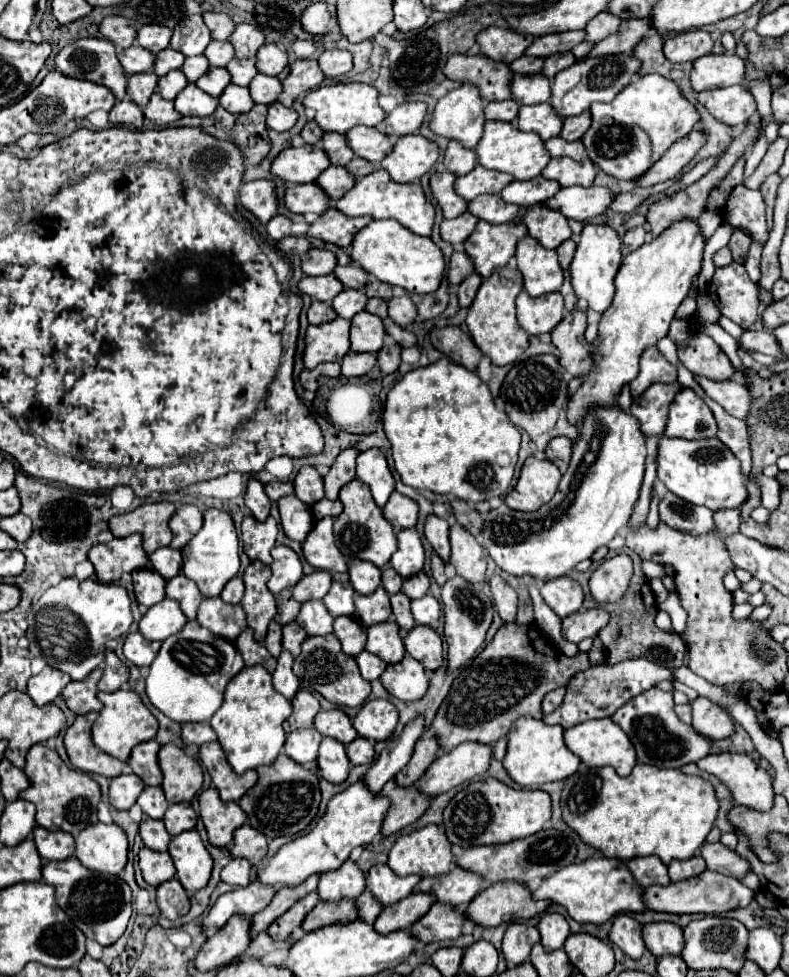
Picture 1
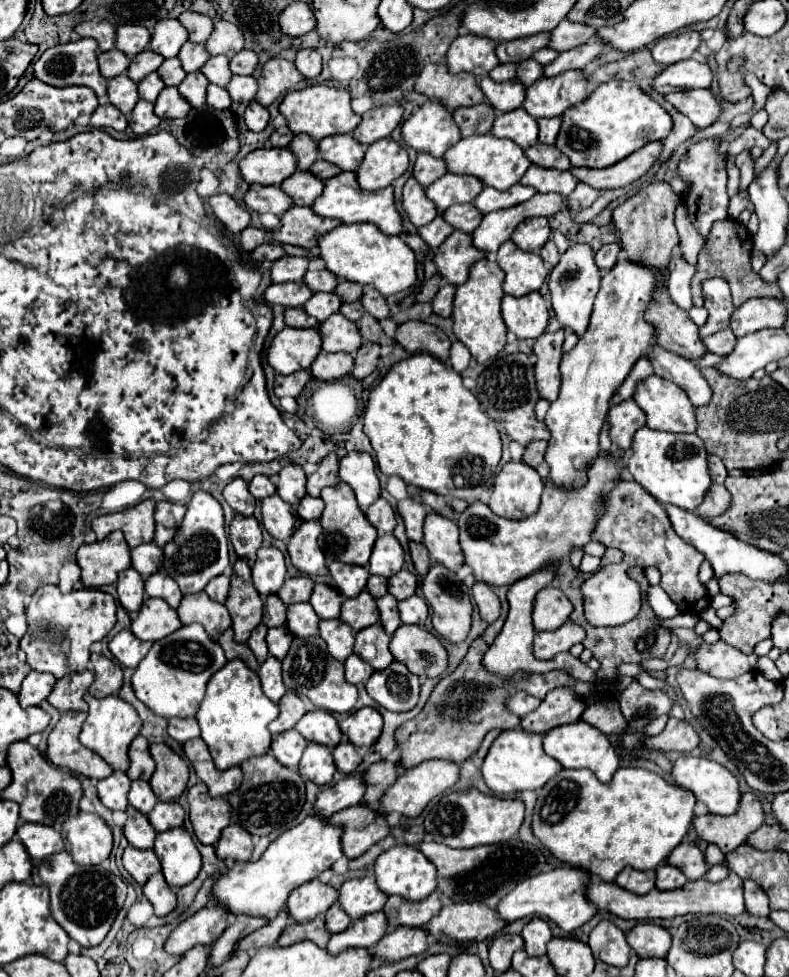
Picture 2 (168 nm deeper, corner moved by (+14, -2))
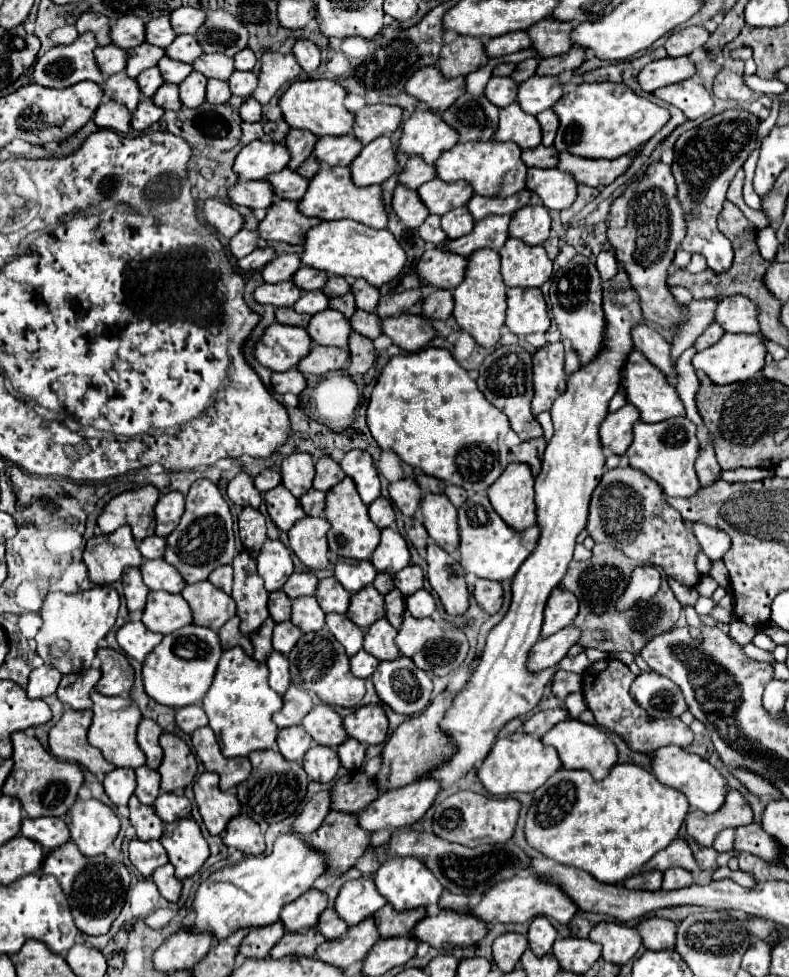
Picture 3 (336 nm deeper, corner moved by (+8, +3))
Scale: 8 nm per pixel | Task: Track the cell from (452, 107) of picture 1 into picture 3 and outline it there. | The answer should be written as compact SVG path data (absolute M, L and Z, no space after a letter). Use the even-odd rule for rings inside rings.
M416 110L402 124L400 150L408 156L420 156L426 164L434 164L456 142L458 134L430 110Z

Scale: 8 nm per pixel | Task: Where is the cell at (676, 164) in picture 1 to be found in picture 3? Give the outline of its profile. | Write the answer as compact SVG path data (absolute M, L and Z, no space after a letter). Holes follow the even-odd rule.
M560 152L556 168L572 174L574 180L580 184L602 188L612 184L620 174L624 174L630 162L632 154L626 154L618 160L586 160L568 152Z

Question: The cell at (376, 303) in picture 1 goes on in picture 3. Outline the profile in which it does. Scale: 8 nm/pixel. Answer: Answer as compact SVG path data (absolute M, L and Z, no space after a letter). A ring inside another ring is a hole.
M344 294L344 296L336 296L336 298L330 298L330 308L336 308L338 312L342 312L346 318L350 318L356 310L356 304L354 304L354 296Z

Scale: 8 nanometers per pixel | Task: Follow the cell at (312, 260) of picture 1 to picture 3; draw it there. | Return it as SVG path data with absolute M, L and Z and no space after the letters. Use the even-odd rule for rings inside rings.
M284 254L284 256L276 256L274 260L270 260L264 268L262 268L262 278L268 284L276 284L282 280L290 280L292 274L300 268L300 256L298 254Z

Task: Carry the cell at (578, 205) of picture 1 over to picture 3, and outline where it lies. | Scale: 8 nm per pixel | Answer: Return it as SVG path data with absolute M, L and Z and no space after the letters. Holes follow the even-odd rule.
M488 216L486 220L476 222L470 234L464 234L456 240L444 240L440 246L464 258L468 258L474 250L480 248L500 250L508 238L508 224L510 216Z

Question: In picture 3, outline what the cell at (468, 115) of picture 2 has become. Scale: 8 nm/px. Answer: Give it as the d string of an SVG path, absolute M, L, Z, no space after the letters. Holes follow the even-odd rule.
M462 94L442 120L458 132L458 142L488 142L498 128L498 108L486 96Z

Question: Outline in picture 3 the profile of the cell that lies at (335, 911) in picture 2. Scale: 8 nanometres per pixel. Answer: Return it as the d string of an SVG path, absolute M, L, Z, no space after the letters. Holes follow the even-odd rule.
M326 908L326 910L320 914L318 930L320 930L322 936L326 936L328 940L334 940L334 938L340 938L340 936L348 930L348 926L344 924L344 920L338 920L338 916L334 916L334 910L332 910L332 908Z

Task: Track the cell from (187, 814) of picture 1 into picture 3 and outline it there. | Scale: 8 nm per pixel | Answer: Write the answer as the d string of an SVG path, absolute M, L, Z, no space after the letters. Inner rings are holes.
M160 792L156 802L154 802L154 810L168 824L168 822L190 816L190 800L186 796L182 796L182 794Z

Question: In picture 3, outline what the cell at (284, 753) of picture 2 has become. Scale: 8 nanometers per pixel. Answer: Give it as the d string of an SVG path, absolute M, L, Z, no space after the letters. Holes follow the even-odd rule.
M290 726L286 730L278 732L276 738L278 750L286 760L294 760L294 762L302 762L304 752L314 744L310 734L304 730L304 726Z

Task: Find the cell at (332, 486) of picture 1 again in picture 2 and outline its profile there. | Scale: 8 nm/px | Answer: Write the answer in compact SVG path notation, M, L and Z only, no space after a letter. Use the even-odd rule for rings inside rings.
M328 453L318 463L318 471L314 471L308 477L308 495L320 497L320 491L324 487L336 485L336 483L340 483L340 475L338 475L338 455L336 453Z

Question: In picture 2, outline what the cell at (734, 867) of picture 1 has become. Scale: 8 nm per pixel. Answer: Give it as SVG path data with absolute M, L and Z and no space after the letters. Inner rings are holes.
M680 843L672 855L668 855L668 863L676 865L688 879L700 879L708 871L704 853L696 843Z

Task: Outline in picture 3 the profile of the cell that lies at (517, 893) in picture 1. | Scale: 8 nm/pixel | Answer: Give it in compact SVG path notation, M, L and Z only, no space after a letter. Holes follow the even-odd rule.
M440 910L438 914L424 916L414 926L412 936L438 950L444 942L466 948L478 944L486 936L486 924L482 924L482 920L470 920L470 916L460 912Z

